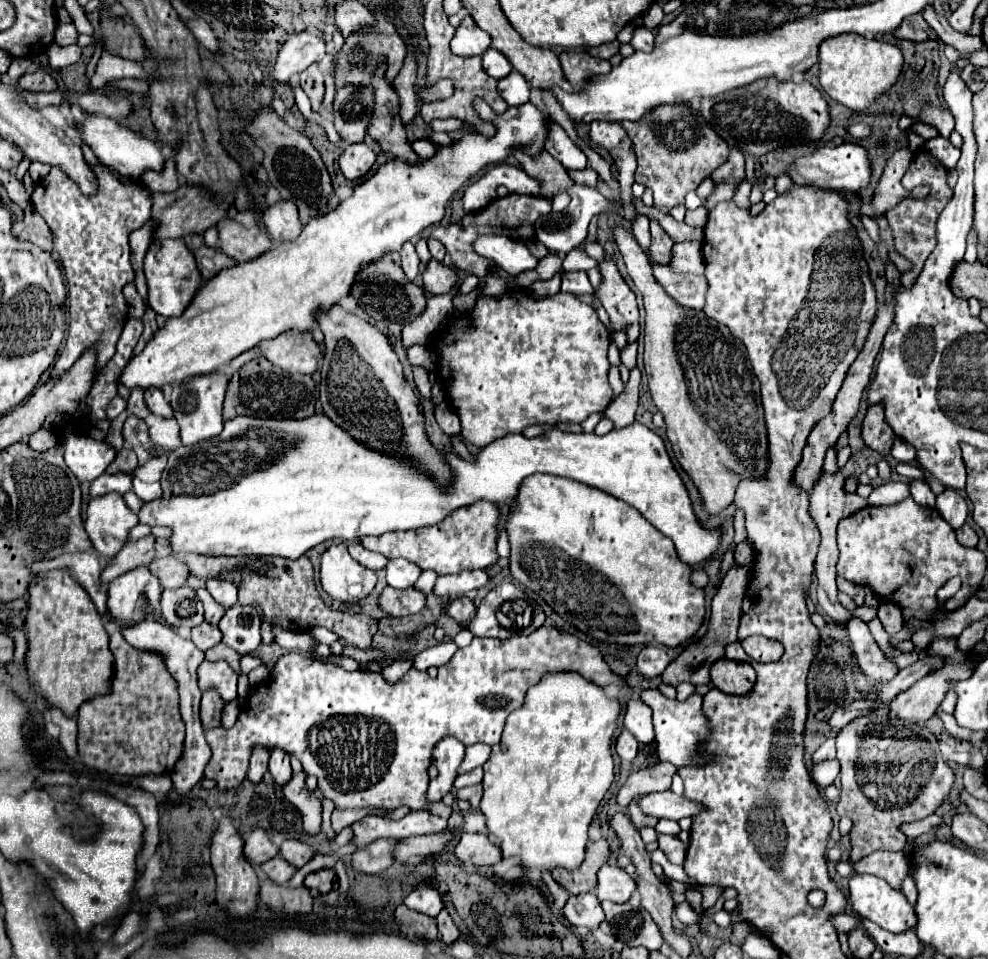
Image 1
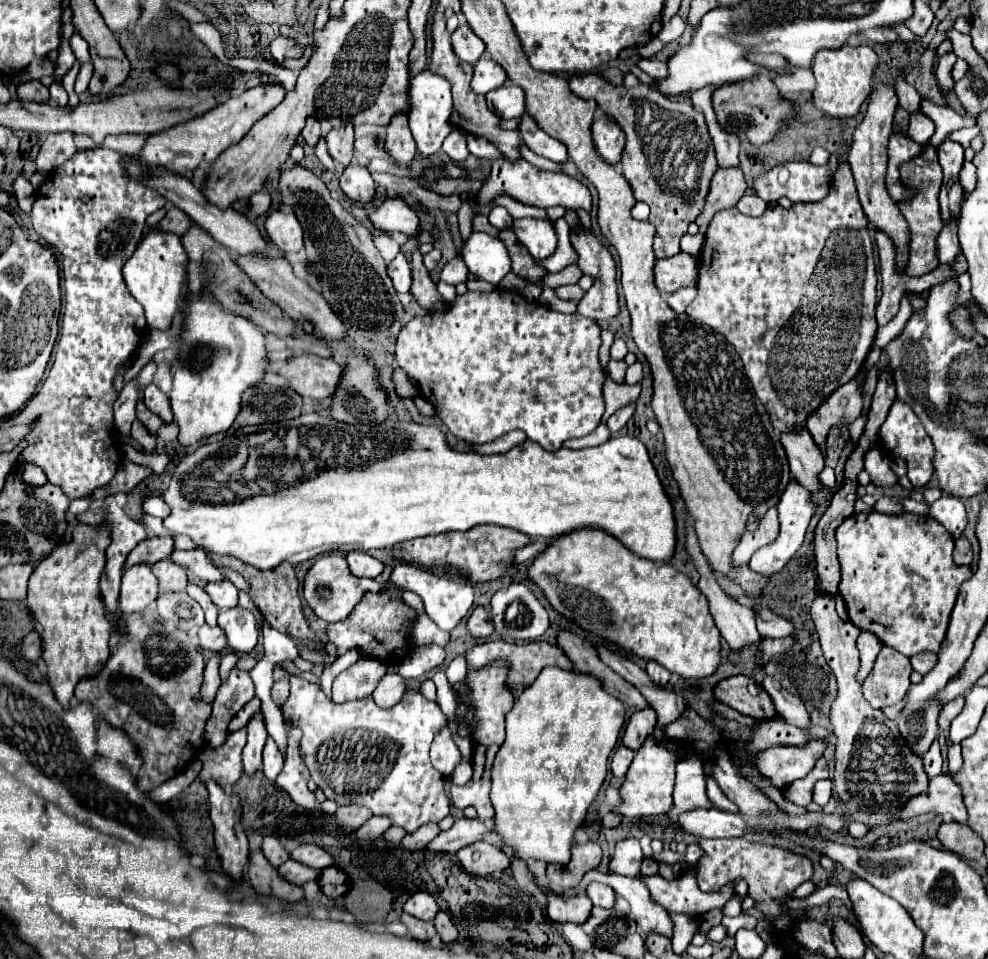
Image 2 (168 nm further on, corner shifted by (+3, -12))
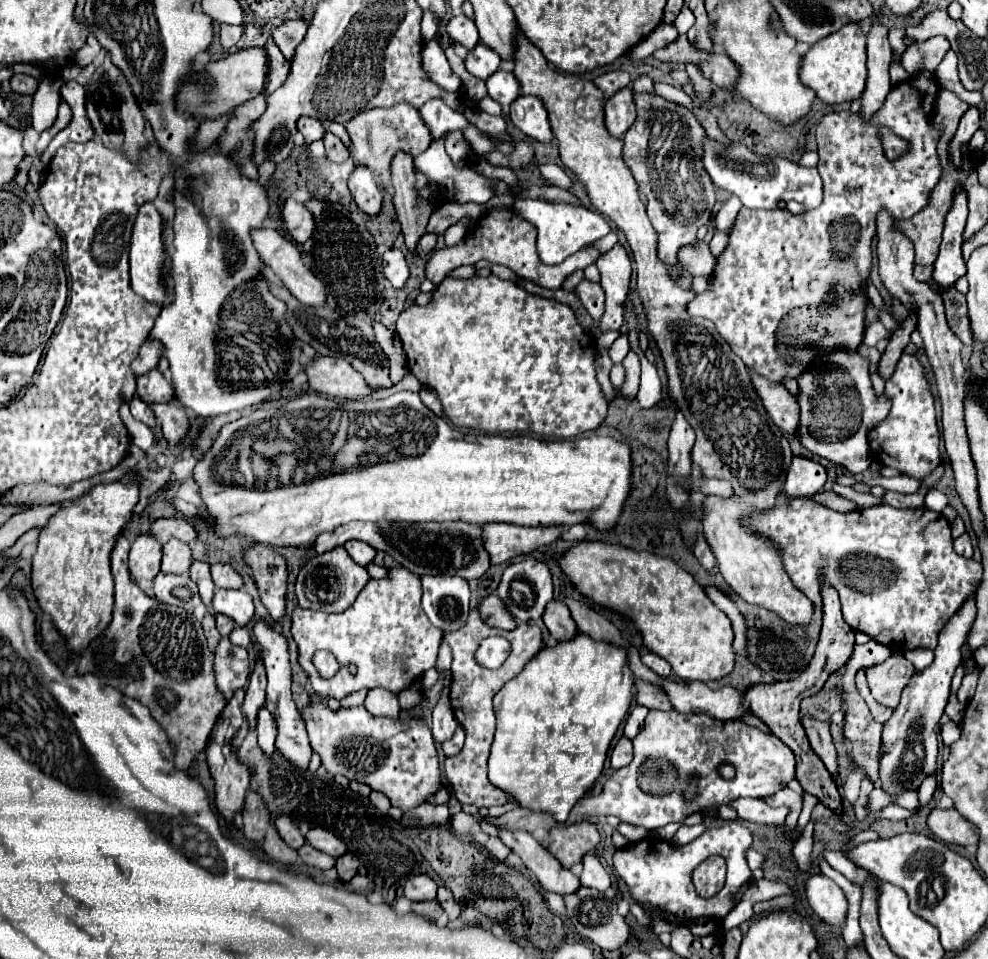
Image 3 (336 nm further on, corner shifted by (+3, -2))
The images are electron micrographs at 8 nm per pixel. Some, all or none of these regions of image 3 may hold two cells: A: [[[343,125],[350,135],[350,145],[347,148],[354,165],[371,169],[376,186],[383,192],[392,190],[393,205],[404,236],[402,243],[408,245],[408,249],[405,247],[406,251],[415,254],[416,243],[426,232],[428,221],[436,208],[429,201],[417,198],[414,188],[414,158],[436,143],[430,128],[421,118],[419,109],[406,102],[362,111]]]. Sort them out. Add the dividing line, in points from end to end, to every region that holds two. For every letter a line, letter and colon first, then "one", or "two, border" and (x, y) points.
A: two, border (413, 158), (406, 152), (399, 152), (391, 160), (390, 180), (392, 190)

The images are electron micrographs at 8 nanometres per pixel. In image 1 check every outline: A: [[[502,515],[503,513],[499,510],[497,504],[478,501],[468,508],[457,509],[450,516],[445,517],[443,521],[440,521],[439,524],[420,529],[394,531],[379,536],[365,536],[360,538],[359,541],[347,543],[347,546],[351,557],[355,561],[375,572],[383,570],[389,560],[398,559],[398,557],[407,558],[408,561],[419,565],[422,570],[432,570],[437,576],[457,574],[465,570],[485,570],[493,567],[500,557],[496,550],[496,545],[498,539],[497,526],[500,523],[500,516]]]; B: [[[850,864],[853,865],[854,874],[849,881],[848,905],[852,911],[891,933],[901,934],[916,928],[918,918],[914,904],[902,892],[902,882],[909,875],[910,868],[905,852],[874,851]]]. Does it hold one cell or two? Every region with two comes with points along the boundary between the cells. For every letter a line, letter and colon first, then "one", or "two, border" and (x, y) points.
A: two, border (358, 541), (366, 548), (379, 552), (389, 559)
B: two, border (854, 874), (875, 874), (890, 886), (901, 890)

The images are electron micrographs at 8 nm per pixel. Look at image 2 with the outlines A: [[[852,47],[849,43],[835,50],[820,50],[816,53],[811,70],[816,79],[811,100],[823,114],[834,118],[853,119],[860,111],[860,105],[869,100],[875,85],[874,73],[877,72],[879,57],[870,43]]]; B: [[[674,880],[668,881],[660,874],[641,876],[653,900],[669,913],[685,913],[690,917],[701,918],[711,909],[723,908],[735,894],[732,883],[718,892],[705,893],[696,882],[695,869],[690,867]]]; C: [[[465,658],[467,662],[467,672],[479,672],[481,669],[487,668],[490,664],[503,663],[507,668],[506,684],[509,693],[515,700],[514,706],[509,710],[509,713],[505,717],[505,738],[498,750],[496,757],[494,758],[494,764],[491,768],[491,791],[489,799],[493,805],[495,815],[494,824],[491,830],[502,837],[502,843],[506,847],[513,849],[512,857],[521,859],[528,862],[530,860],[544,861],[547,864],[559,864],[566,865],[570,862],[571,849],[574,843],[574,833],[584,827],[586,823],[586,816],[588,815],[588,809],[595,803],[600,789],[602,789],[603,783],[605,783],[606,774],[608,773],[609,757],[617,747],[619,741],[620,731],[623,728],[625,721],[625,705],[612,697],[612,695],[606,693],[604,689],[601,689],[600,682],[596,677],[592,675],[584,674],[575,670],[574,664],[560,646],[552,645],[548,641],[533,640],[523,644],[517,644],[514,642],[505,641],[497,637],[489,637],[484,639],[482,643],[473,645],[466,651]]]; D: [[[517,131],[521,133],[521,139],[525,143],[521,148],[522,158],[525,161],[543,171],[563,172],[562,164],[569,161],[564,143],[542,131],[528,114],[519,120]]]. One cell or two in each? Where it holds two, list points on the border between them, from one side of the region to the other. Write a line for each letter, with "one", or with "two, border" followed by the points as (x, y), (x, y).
A: one
B: one
C: two, border (575, 670), (568, 670), (554, 665), (546, 666), (516, 700)
D: two, border (525, 145), (537, 154), (561, 164)

